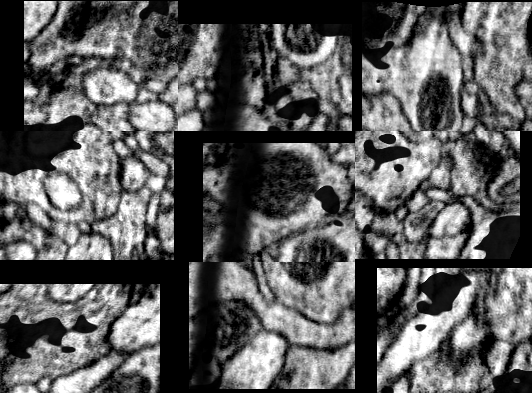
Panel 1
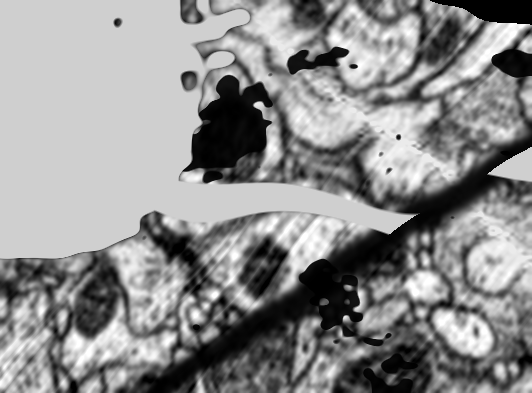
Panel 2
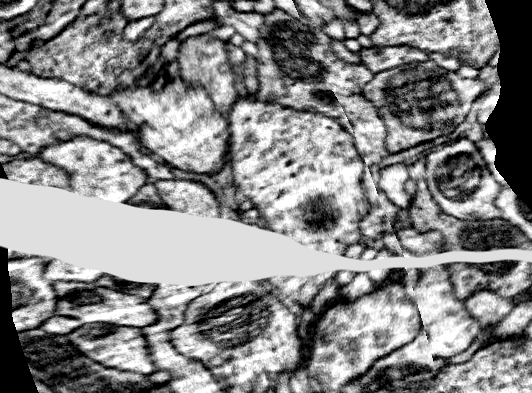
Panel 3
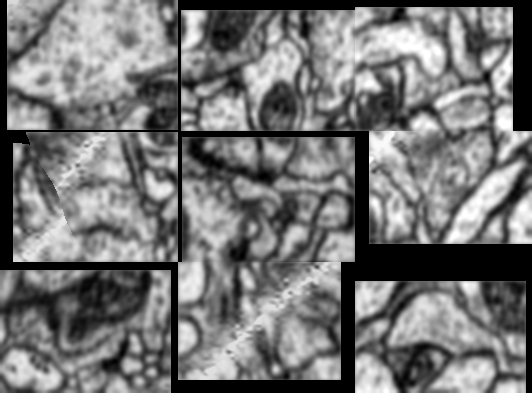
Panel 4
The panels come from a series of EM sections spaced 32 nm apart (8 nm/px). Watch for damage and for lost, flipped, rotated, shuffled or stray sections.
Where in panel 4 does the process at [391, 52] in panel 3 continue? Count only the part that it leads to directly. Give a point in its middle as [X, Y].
[36, 208]

